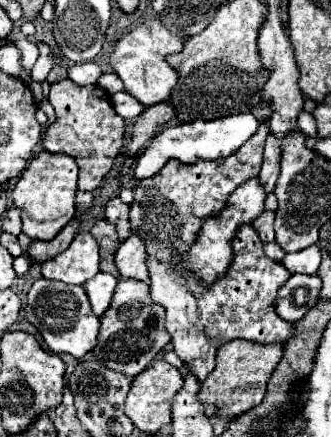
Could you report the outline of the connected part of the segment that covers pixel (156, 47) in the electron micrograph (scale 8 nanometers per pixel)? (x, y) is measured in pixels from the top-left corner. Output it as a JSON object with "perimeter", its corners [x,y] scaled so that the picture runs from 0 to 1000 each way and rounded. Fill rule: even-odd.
{"perimeter":[[[453,43],[417,57],[411,66],[399,66],[393,76],[381,76],[369,89],[356,89],[332,126],[332,153],[369,181],[375,208],[393,213],[405,227],[417,227],[429,240],[453,245],[514,222],[514,208],[538,181],[538,167],[502,144],[502,126],[538,121],[550,108],[556,108],[550,85],[520,80],[477,43]]]}

